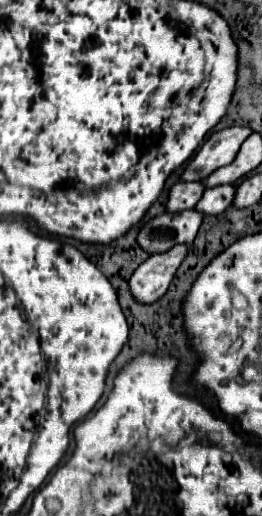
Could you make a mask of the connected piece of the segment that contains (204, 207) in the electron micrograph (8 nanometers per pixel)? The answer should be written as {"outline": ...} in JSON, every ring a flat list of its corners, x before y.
{"outline":[[234,184,208,188,204,192,200,204,196,206,196,210,206,212,206,214,212,214,212,216,214,214,220,214,220,212,224,212,234,202,234,196,236,196,236,186]]}

